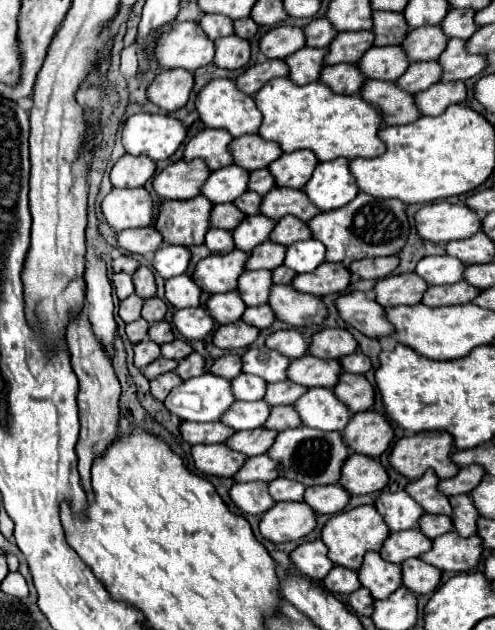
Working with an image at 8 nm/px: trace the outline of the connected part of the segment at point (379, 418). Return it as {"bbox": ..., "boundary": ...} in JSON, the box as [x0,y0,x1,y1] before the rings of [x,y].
{"bbox":[343,410,395,458],"boundary":[[[373,410],[353,414],[343,430],[345,444],[357,452],[371,458],[379,458],[393,442],[395,432],[389,420]]]}

